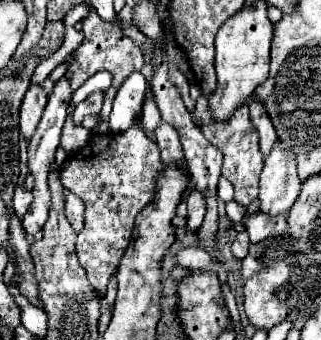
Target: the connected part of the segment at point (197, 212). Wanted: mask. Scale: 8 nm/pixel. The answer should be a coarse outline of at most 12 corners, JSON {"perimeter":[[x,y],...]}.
{"perimeter":[[191,185],[187,229],[197,231],[205,217],[205,197]]}

